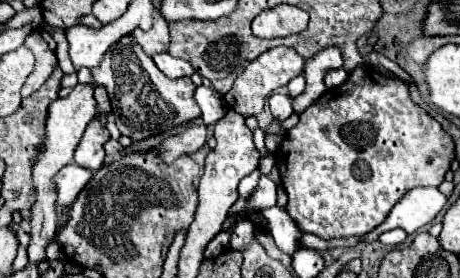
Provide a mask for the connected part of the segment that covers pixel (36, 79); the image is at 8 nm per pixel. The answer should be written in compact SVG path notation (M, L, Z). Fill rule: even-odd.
M34 29L32 35L28 35L26 47L32 49L34 57L36 57L36 67L30 73L26 85L22 87L22 97L32 95L54 71L56 67L56 41L44 31L44 29Z

